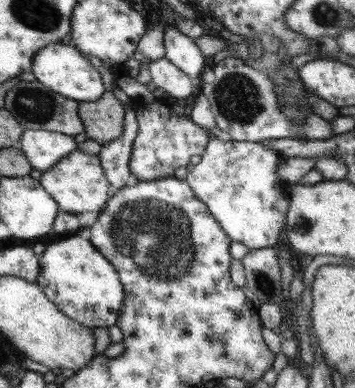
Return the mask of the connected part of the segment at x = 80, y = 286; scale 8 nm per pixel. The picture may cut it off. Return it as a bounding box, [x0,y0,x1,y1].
[37,236,126,328]

